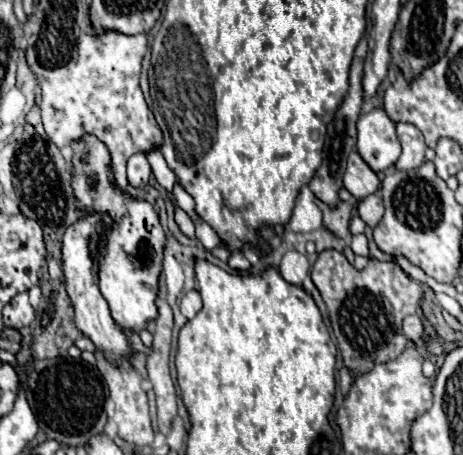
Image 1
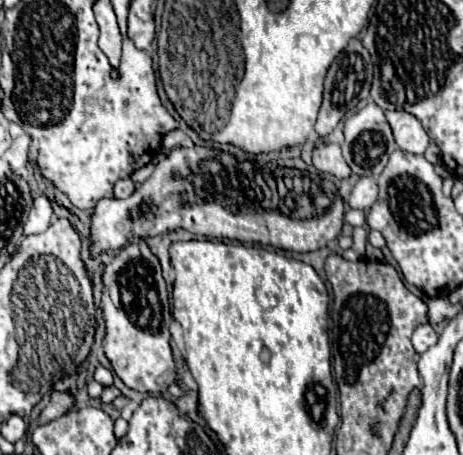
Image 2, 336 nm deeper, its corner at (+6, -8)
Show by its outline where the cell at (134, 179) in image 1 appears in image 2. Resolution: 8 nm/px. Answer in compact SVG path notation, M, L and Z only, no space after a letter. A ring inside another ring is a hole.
M130 178L118 180L118 184L114 184L114 198L128 198L132 192L134 192L134 182Z

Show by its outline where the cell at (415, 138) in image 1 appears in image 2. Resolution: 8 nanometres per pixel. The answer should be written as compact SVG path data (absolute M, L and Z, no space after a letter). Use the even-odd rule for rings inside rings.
M386 112L386 118L402 150L412 152L412 154L424 154L424 150L430 144L430 138L416 116L408 112Z

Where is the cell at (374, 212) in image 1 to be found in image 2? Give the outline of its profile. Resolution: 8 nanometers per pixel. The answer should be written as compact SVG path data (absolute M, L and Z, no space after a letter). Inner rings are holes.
M360 176L360 180L354 184L352 194L348 198L350 208L358 210L368 210L378 198L378 186L372 176Z

